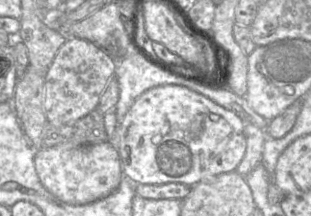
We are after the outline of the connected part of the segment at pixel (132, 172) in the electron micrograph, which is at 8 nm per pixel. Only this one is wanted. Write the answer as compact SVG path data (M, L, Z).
M161 85L136 98L109 141L118 151L123 175L133 184L181 183L194 186L202 180L235 171L246 151L244 122L200 93L180 85Z

